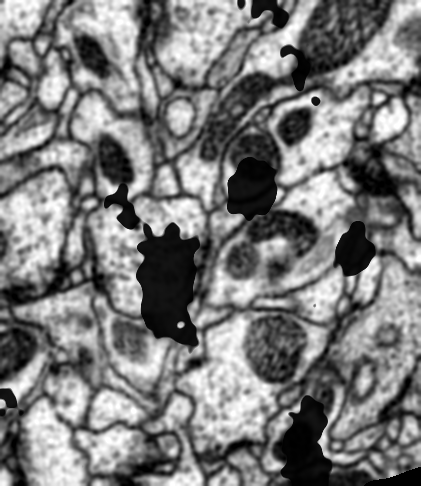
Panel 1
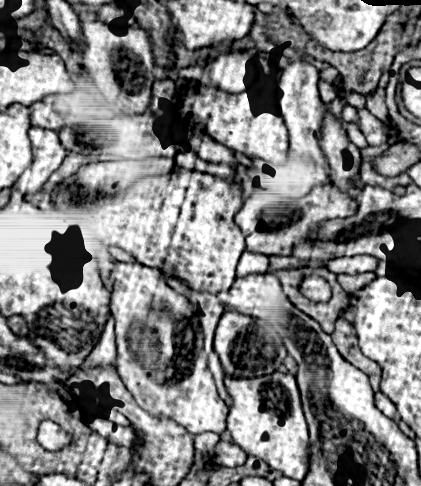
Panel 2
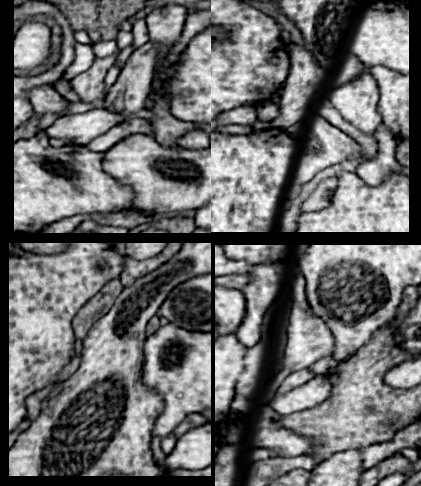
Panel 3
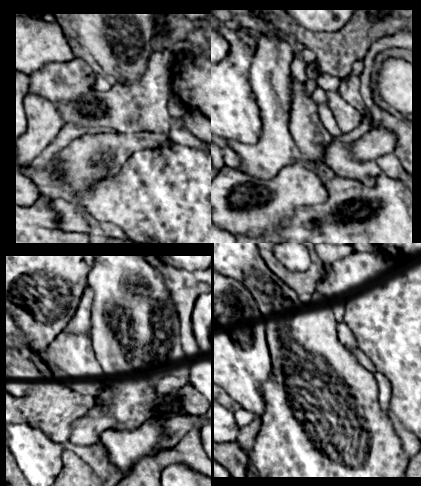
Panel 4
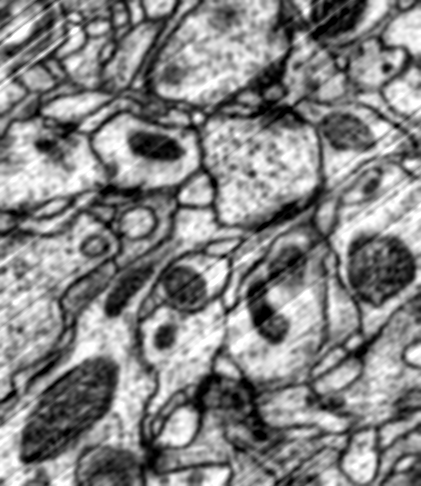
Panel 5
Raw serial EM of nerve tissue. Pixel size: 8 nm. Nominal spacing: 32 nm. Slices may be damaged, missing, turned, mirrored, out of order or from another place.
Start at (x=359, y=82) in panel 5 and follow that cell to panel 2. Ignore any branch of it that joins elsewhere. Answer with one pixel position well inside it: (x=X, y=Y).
(x=58, y=112)

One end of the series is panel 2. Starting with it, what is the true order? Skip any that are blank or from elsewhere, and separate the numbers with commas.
2, 4, 1, 3, 5

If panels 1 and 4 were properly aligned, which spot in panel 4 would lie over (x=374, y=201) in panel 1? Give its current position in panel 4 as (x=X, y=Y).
(x=144, y=399)

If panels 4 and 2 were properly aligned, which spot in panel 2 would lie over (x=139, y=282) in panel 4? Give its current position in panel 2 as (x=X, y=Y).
(x=161, y=306)

